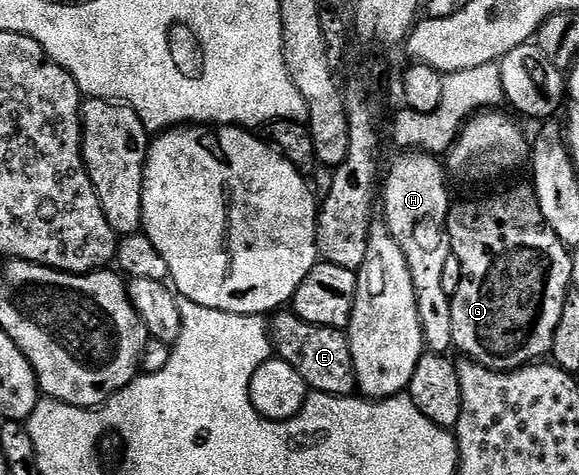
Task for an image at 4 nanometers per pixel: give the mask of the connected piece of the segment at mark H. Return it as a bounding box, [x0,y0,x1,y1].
[381,152,453,354]

